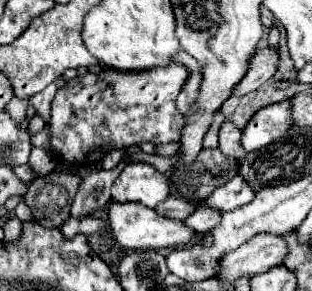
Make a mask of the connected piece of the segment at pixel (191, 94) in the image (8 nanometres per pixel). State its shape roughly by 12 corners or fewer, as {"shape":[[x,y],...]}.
{"shape":[[188,72],[176,106],[182,114],[194,104],[200,72]]}

